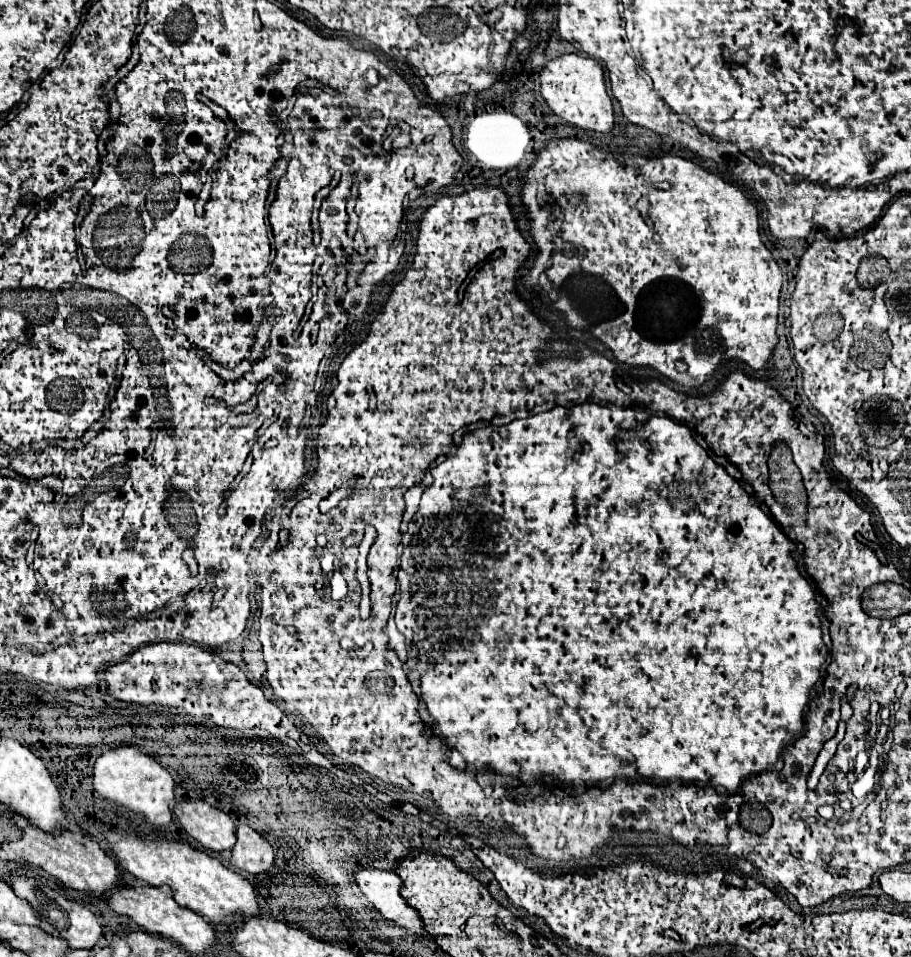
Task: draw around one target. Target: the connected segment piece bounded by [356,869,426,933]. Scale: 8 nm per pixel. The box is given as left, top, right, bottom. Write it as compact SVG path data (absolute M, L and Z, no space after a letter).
M358 869L356 883L384 919L406 927L408 931L426 933L418 911L414 911L414 907L410 907L406 899L402 899L402 879L396 873L379 869Z

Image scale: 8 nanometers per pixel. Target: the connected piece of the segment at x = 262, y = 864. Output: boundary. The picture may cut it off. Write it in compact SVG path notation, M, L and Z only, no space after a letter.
M240 825L230 863L246 873L264 873L274 863L274 849L258 831L248 825Z

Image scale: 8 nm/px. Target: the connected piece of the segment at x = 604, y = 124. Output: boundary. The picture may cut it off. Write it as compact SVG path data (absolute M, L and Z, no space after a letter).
M562 55L552 59L540 73L540 93L550 109L566 119L570 125L592 129L598 133L608 133L614 127L612 99L606 93L602 65L590 57Z

